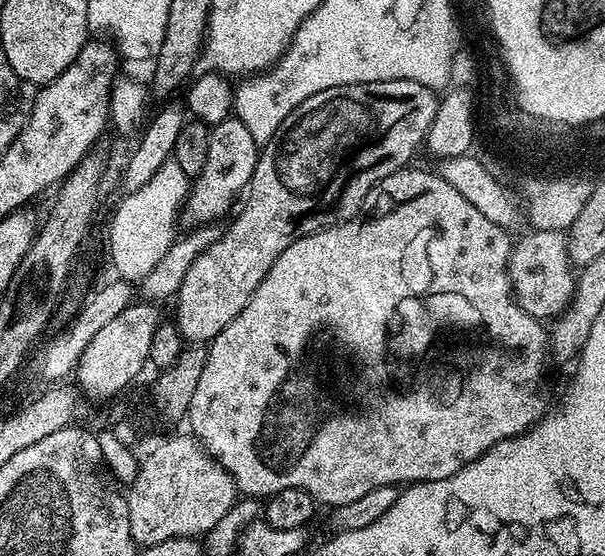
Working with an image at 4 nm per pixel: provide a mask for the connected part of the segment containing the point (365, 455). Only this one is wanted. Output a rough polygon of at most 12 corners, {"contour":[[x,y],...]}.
{"contour":[[435,173],[295,240],[187,415],[242,495],[545,417],[510,235]]}

